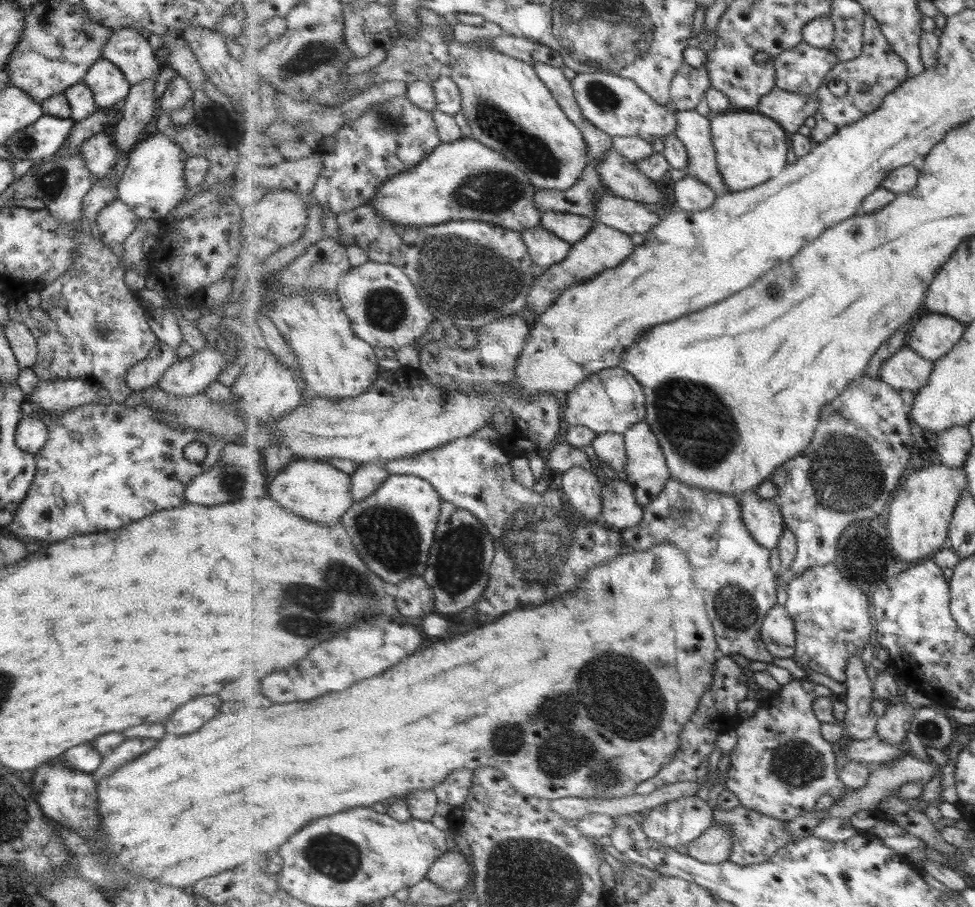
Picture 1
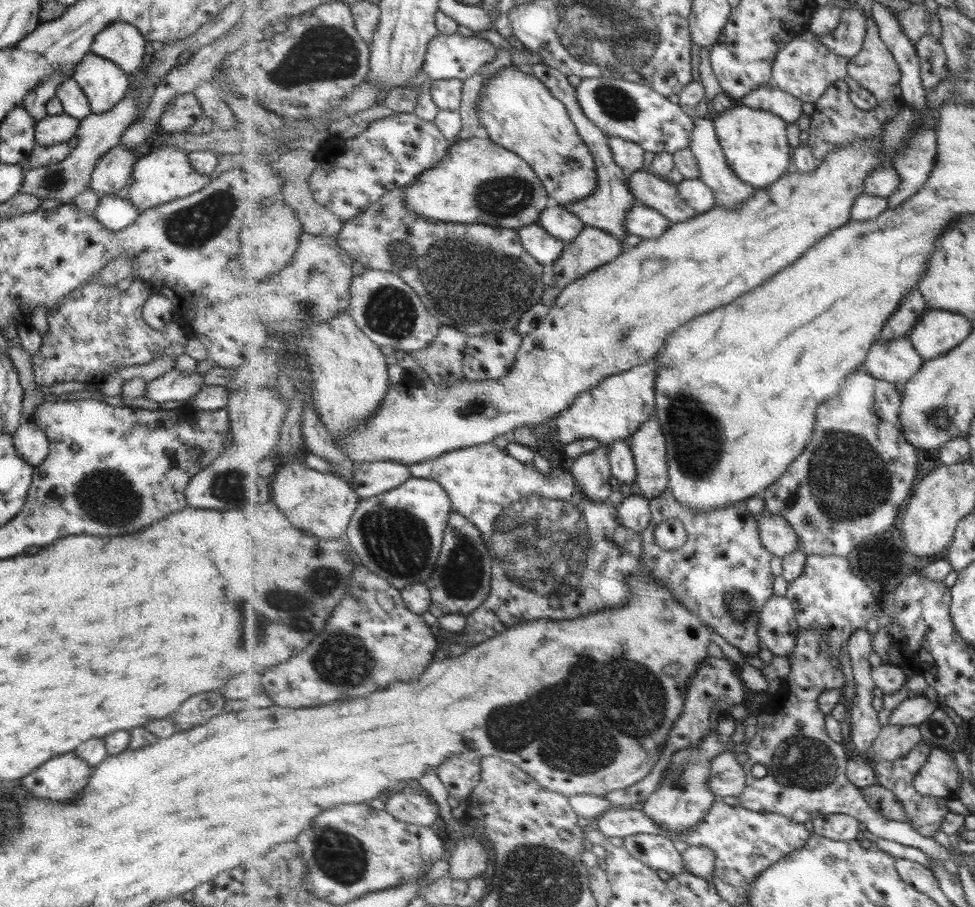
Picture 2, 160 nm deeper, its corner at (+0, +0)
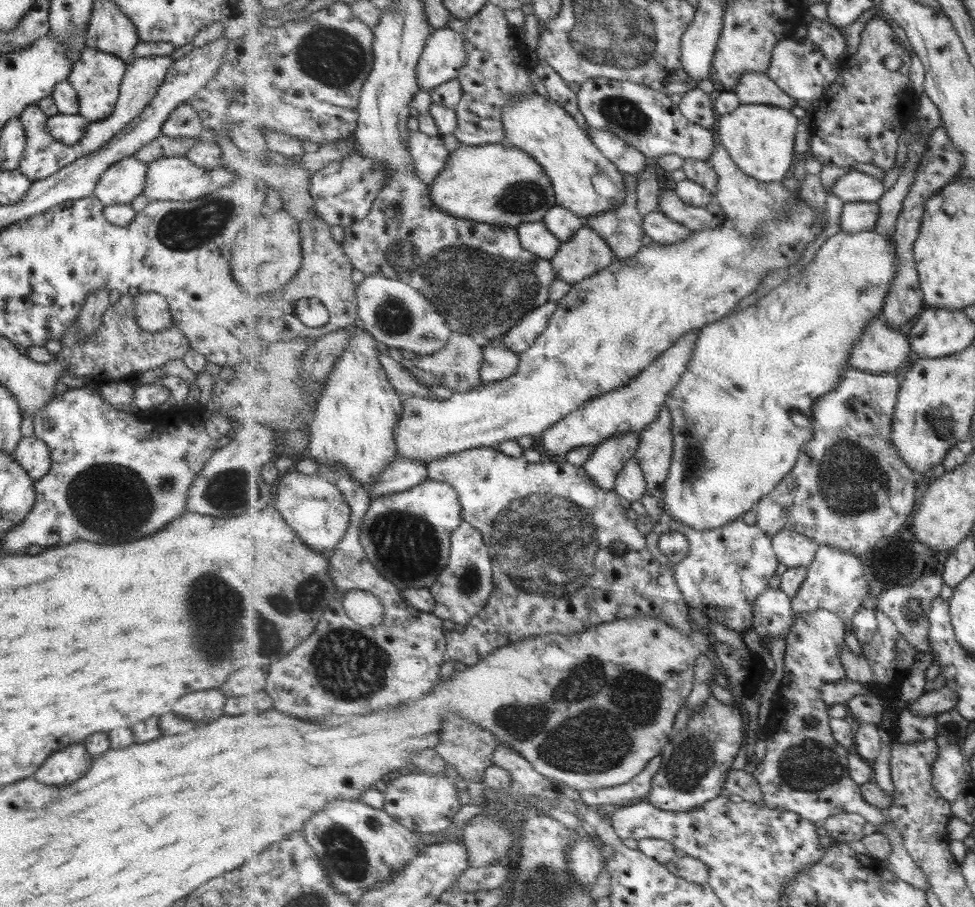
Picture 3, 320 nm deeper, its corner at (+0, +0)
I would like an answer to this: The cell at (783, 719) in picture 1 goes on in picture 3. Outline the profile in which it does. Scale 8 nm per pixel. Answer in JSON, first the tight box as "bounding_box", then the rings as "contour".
{"bounding_box":[752,609,893,830],"contour":[[[819,609],[795,614],[795,622],[786,636],[784,675],[777,690],[777,703],[772,705],[768,717],[763,721],[766,754],[763,761],[755,765],[752,775],[764,792],[760,805],[782,811],[793,811],[811,822],[825,821],[835,814],[845,812],[862,814],[876,830],[893,821],[881,807],[875,806],[861,794],[861,784],[855,782],[849,770],[848,751],[837,742],[830,726],[829,704],[822,697],[823,686],[848,678],[848,671],[840,659],[840,648],[845,642],[845,621],[832,610]]]}

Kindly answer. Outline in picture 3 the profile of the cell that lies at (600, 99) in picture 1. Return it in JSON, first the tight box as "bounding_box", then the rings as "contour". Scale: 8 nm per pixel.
{"bounding_box":[578,77,714,161],"contour":[[[605,77],[591,78],[580,85],[578,106],[589,127],[620,135],[651,158],[678,154],[684,159],[707,161],[714,153],[713,130],[691,122],[681,113],[680,104],[671,102],[668,93],[653,87]]]}

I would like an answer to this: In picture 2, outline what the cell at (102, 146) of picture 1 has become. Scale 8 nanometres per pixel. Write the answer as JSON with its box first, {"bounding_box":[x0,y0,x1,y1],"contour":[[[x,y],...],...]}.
{"bounding_box":[88,145,135,197],"contour":[[[115,145],[97,160],[90,174],[88,188],[96,195],[100,194],[100,197],[125,188],[130,181],[135,161],[129,149]]]}

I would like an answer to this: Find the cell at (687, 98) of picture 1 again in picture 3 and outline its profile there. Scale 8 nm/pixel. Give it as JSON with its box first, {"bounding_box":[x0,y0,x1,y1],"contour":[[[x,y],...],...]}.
{"bounding_box":[680,87,719,130],"contour":[[[697,87],[682,95],[680,110],[691,122],[714,130],[719,119],[714,102],[715,94],[707,94]]]}

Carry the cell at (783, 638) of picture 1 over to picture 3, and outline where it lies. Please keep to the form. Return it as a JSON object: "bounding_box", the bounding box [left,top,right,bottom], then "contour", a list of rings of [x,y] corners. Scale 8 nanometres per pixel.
{"bounding_box":[753,590,795,640],"contour":[[[765,590],[753,604],[753,630],[762,640],[773,638],[786,638],[795,622],[795,612],[792,599],[778,590]]]}

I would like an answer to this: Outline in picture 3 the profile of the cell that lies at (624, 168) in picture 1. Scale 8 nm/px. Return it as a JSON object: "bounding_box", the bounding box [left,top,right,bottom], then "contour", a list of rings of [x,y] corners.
{"bounding_box":[658,189,727,231],"contour":[[[675,189],[661,190],[658,210],[692,231],[721,226],[727,219],[723,207],[718,202],[714,201],[702,207],[693,206],[687,204]]]}

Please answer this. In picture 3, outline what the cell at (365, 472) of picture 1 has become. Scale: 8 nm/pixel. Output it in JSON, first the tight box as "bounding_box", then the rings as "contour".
{"bounding_box":[368,456,429,500],"contour":[[[397,456],[377,481],[373,481],[368,491],[373,496],[373,500],[376,500],[379,495],[404,492],[427,480],[429,479],[426,464]]]}

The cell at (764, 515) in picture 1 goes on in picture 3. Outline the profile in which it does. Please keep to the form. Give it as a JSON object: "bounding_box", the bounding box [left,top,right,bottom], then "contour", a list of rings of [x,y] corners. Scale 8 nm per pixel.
{"bounding_box":[772,529,820,566],"contour":[[[784,529],[772,537],[772,543],[781,563],[792,566],[809,566],[815,560],[820,545],[812,538],[796,532],[794,529]]]}

